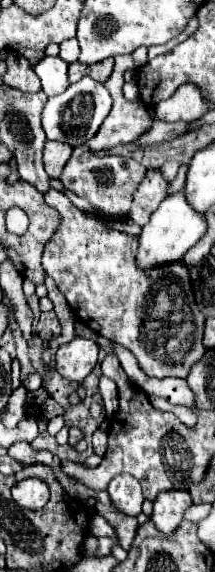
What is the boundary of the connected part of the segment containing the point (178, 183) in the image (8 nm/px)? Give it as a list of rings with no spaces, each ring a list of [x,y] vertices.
[[[185,165],[185,167],[179,167],[177,177],[175,177],[175,179],[169,183],[167,195],[175,195],[175,193],[179,193],[179,191],[185,187],[185,175],[187,175],[187,165]]]

